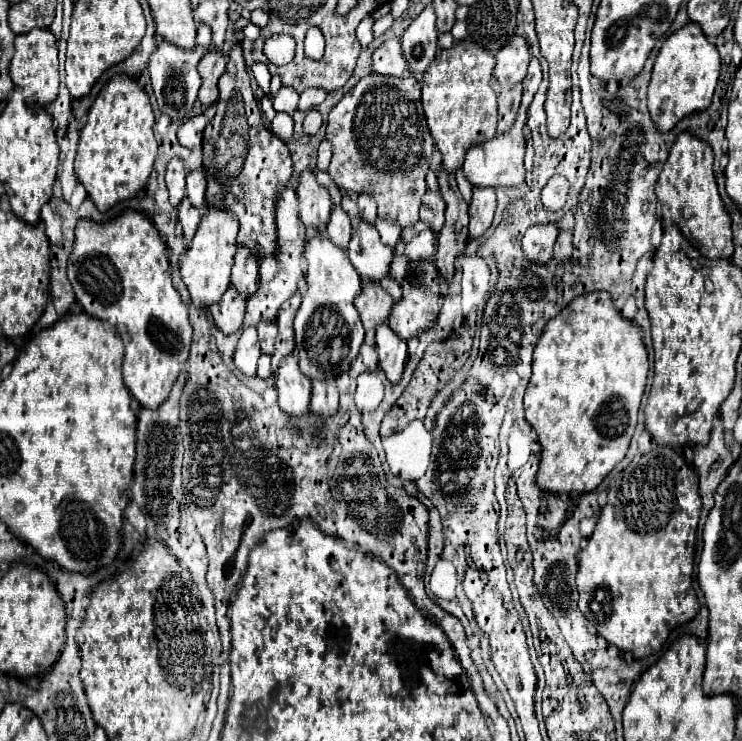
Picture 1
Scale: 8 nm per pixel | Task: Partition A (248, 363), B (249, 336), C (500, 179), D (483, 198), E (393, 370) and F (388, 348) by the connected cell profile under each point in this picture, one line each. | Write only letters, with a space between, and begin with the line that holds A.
A B
C
D
E F

